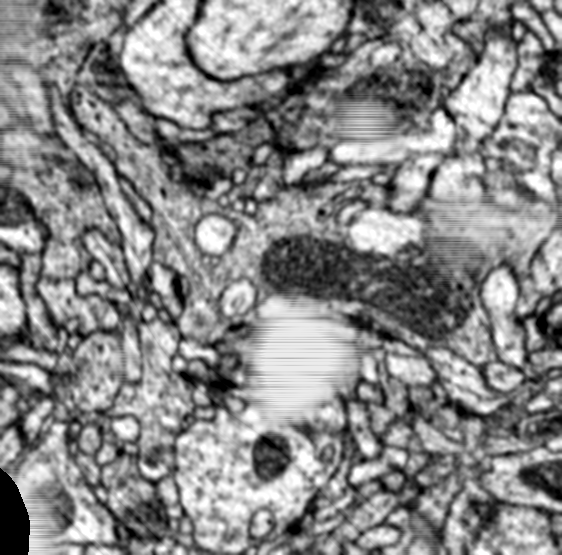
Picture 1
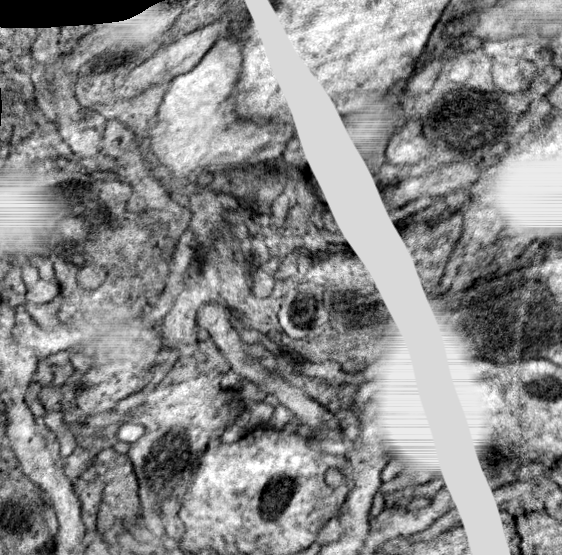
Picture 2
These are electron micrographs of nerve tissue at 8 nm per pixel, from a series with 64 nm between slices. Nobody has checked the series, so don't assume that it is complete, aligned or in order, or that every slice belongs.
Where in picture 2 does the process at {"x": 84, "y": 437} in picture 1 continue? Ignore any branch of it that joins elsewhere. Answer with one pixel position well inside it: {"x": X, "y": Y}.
{"x": 75, "y": 465}

